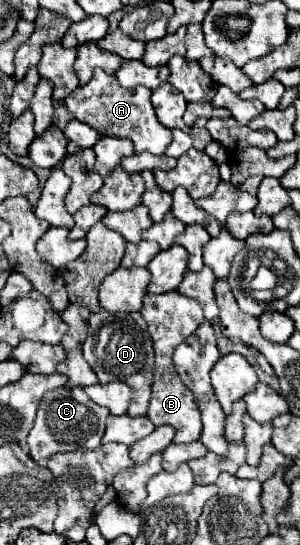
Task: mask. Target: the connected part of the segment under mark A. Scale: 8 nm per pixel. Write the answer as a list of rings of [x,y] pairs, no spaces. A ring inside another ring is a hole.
[[[95,69],[89,83],[79,85],[73,89],[65,103],[69,111],[83,123],[97,129],[99,135],[115,135],[115,137],[127,137],[133,141],[135,151],[149,151],[153,155],[163,155],[167,145],[171,143],[171,131],[165,129],[157,117],[155,109],[151,105],[151,91],[145,87],[133,87],[133,89],[121,89],[115,75],[107,75],[103,69]]]

